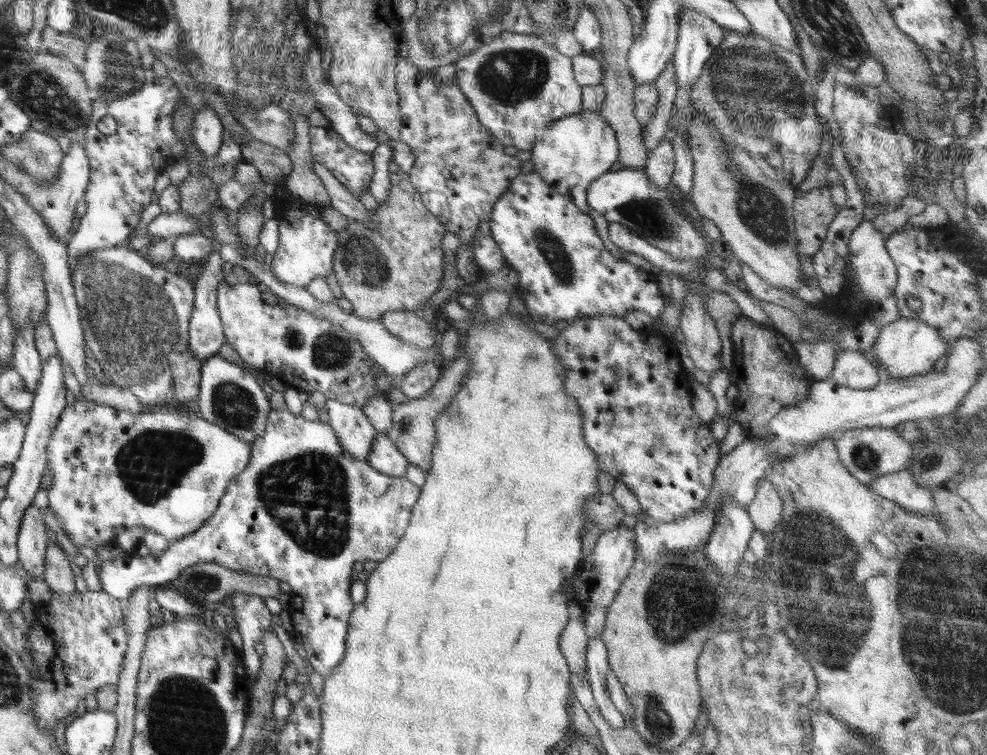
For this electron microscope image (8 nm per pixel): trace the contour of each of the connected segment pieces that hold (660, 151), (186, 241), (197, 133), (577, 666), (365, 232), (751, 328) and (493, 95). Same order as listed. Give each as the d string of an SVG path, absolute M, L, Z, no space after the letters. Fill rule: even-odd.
M666 136L658 143L656 148L649 151L645 171L650 183L660 189L660 187L671 184L674 169L675 152L671 139Z
M196 232L174 238L173 250L176 264L192 265L203 262L213 252L213 242L206 234Z
M209 106L202 107L195 114L192 140L205 157L212 158L219 154L218 150L222 146L224 132L225 128L220 118Z
M572 599L569 604L569 619L560 635L560 652L562 652L569 671L576 675L586 675L586 651L589 638L584 630L584 618L580 608Z
M392 162L389 166L390 191L386 201L378 204L376 211L370 211L372 227L354 219L348 220L343 230L336 231L337 246L333 255L333 278L341 287L343 297L354 307L353 314L362 319L379 320L390 312L416 312L440 289L443 280L442 238L446 228L422 204L408 173Z
M740 316L732 323L732 370L738 387L735 398L736 423L746 432L745 438L762 440L768 436L768 422L792 404L802 402L808 390L816 382L797 362L796 348L777 328L762 327L746 316Z
M512 29L504 31L490 43L462 57L455 65L458 88L468 98L478 120L504 146L531 150L555 119L578 114L582 110L581 86L573 76L571 58L560 54L539 36L512 33Z

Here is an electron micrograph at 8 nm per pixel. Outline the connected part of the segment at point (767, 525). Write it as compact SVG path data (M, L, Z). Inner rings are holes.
M763 477L758 481L756 494L748 504L747 514L755 528L770 536L782 521L783 502L774 485Z

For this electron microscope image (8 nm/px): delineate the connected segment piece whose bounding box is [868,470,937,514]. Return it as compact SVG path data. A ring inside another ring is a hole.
M908 470L880 476L868 487L916 514L934 514L937 510L933 491L920 487Z

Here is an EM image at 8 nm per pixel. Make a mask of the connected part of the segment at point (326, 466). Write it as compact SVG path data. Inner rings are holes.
M286 407L278 408L278 410L271 409L267 416L264 434L258 436L252 443L248 465L229 482L222 500L218 503L218 508L215 510L214 514L204 522L204 525L194 531L194 533L172 541L164 551L157 555L149 554L141 557L136 552L125 555L121 553L118 558L105 560L101 563L100 570L97 571L102 591L106 592L106 594L110 594L110 596L114 596L114 598L117 598L119 601L125 601L138 586L152 586L156 584L165 586L165 584L170 581L176 582L176 578L178 578L182 570L198 562L215 562L220 566L228 567L242 573L270 576L279 581L287 582L293 590L292 598L288 601L290 605L288 605L287 612L291 618L295 640L304 646L308 660L314 668L314 672L326 678L334 672L338 663L344 658L349 618L355 607L350 596L351 584L353 583L351 577L352 566L354 566L355 562L364 563L368 560L381 561L390 556L390 553L396 549L400 537L402 537L402 534L406 531L406 527L408 527L411 512L414 503L418 500L420 491L420 487L408 481L406 477L393 477L382 474L374 467L371 467L367 459L357 459L354 455L344 450L342 443L338 440L334 429L332 429L329 423L321 422L320 419L307 421L306 418L302 417L302 413L292 413Z

